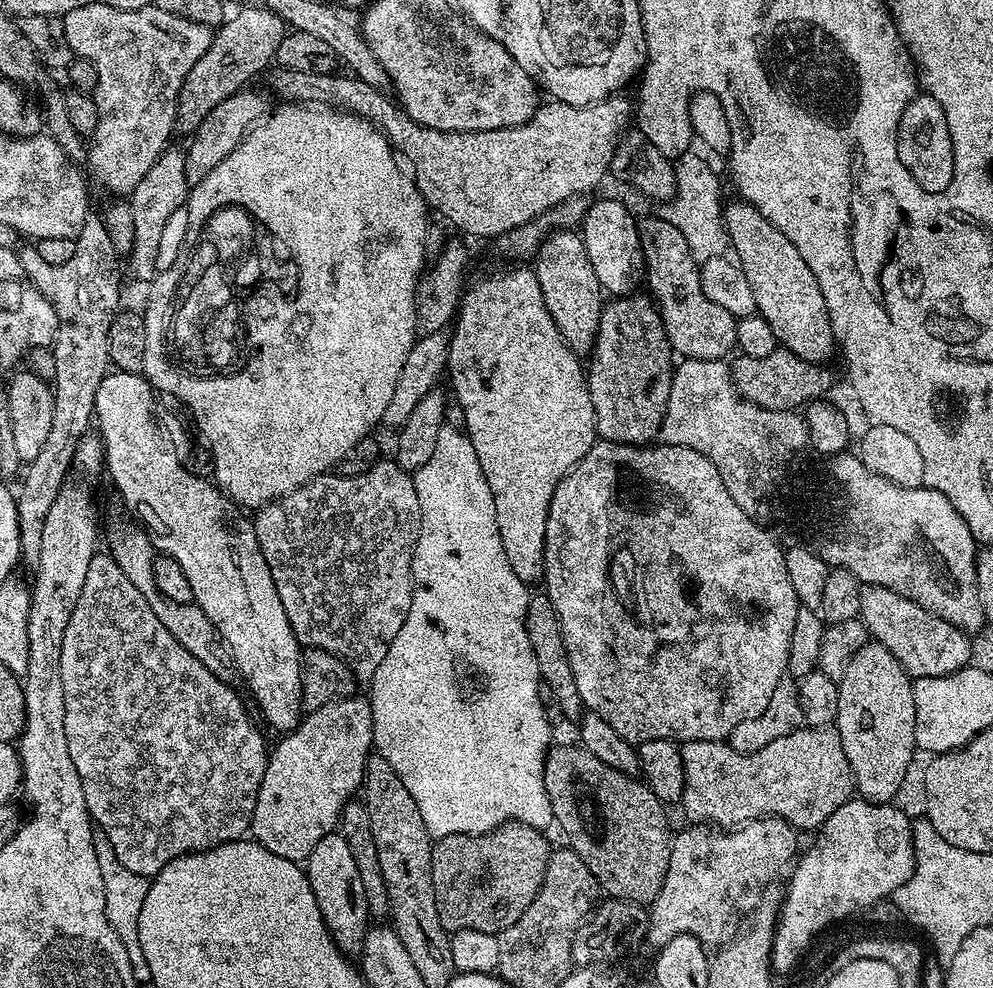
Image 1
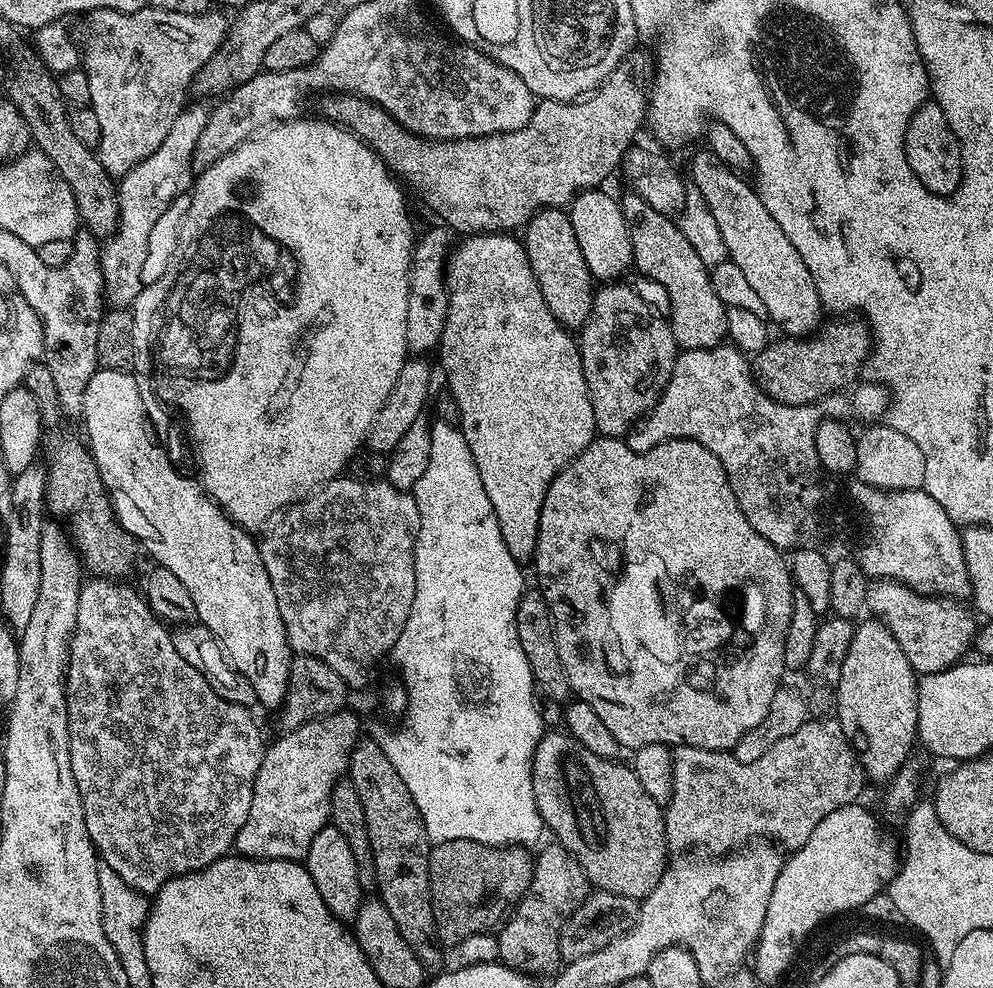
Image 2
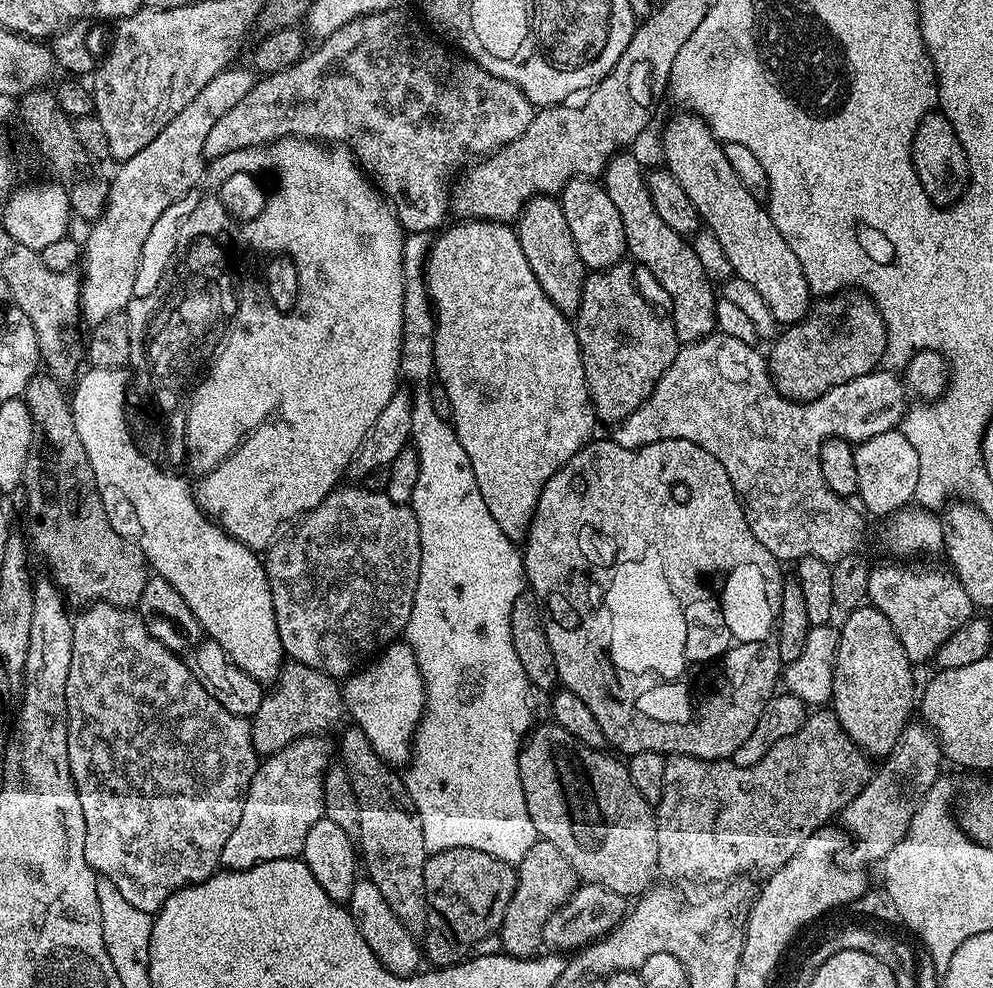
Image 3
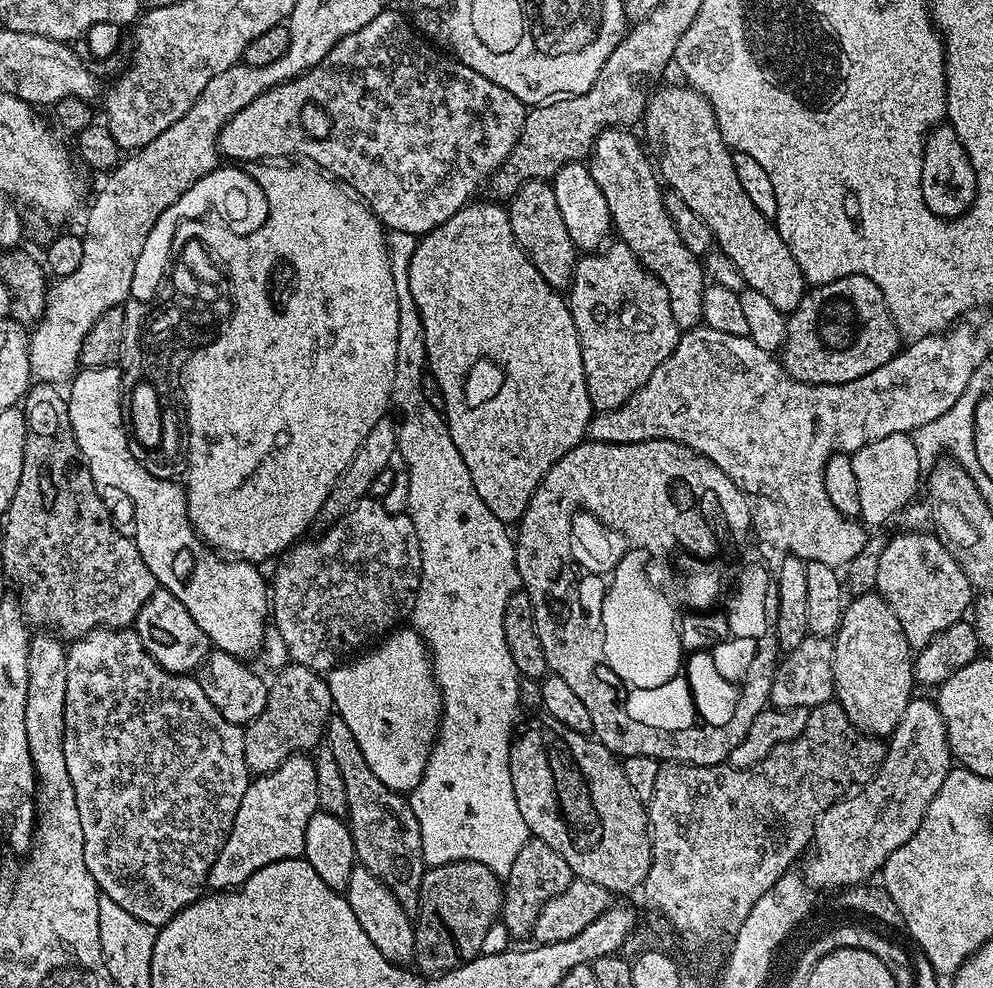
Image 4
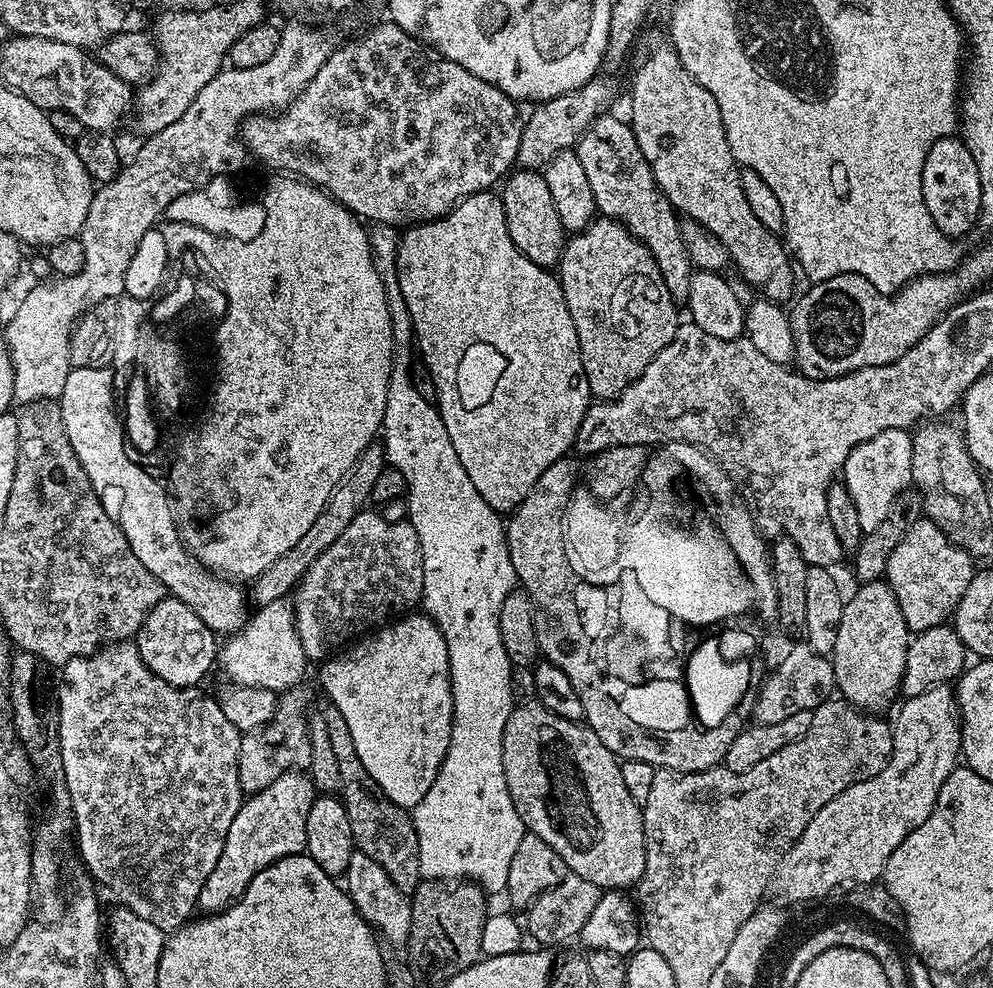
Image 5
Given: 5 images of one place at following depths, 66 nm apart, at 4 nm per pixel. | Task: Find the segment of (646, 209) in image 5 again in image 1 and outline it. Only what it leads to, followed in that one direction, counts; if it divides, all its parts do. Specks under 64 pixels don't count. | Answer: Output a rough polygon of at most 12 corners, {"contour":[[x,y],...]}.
{"contour":[[678,226],[638,227],[673,353],[724,360],[737,317],[710,302]]}

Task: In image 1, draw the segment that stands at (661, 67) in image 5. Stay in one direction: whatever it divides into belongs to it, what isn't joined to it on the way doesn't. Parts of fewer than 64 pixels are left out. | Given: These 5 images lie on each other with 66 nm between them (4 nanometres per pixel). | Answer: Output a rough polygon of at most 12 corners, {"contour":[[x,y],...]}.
{"contour":[[725,203],[734,259],[777,341],[811,364],[838,341],[798,246]]}

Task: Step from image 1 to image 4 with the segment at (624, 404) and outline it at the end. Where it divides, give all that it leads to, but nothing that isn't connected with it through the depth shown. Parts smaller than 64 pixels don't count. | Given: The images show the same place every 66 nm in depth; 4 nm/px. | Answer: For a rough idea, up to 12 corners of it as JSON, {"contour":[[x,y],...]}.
{"contour":[[630,246],[577,259],[566,299],[596,412],[682,329]]}

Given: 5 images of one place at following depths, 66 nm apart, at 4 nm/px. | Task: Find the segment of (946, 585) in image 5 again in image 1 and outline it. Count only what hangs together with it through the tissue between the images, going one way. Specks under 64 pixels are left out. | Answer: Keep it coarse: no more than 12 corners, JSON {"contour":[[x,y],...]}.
{"contour":[[886,586],[860,615],[913,678],[969,667],[969,633]]}

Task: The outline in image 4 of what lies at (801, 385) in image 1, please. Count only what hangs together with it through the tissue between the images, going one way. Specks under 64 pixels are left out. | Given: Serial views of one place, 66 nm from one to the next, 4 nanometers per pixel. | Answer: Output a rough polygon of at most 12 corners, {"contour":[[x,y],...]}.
{"contour":[[850,274],[788,316],[785,370],[854,382],[900,351],[882,290]]}

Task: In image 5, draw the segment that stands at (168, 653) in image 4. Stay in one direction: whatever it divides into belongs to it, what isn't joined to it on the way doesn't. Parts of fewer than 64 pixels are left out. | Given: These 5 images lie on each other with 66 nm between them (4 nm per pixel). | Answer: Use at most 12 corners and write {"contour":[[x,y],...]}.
{"contour":[[171,594],[134,643],[175,688],[199,685],[218,660],[217,633]]}

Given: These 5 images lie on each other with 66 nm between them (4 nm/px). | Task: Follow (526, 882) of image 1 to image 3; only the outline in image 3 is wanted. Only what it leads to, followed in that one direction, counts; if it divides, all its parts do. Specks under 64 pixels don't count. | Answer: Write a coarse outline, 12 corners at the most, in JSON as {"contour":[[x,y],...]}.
{"contour":[[482,850],[429,855],[429,965],[499,933],[516,868]]}

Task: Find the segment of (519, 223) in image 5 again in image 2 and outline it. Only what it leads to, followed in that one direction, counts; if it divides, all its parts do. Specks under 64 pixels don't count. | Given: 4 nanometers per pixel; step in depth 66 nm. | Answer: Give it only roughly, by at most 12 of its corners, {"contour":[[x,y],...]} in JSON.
{"contour":[[564,208],[523,229],[538,290],[559,324],[583,328],[594,281]]}

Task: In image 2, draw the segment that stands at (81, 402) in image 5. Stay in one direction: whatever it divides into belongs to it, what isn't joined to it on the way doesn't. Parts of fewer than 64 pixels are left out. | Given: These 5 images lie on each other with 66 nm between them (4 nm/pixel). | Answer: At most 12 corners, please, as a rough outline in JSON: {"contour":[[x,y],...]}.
{"contour":[[100,368],[83,435],[116,519],[279,709],[294,653],[259,543]]}

